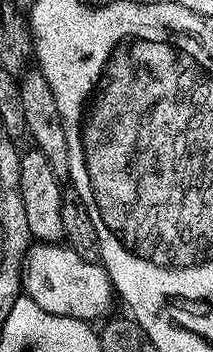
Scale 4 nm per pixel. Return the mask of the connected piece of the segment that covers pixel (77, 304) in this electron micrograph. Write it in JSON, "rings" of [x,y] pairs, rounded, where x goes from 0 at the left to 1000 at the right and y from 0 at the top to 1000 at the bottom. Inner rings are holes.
{"rings":[[[155,690],[113,730],[108,773],[108,832],[202,884],[239,884],[239,895],[296,895],[333,906],[376,912],[451,915],[451,901],[488,903],[493,886],[512,878],[512,841],[535,841],[540,824],[512,807],[512,781],[451,739],[413,741],[418,730],[385,724],[362,707],[329,702],[305,690],[258,696],[216,696],[207,690]]]}

